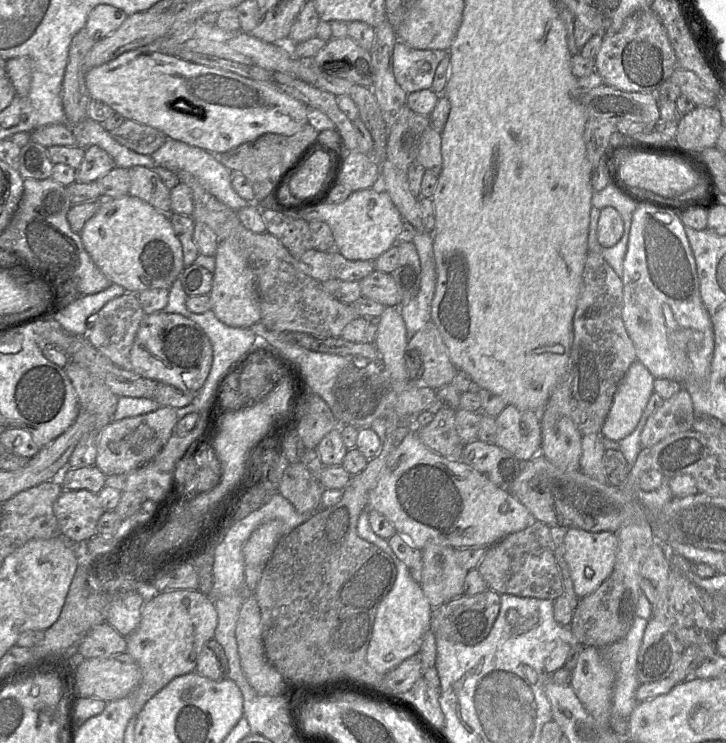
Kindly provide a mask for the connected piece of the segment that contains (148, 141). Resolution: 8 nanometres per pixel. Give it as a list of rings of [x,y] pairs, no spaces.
[[[127,119],[121,126],[109,133],[121,145],[142,155],[152,155],[167,139],[163,132]]]

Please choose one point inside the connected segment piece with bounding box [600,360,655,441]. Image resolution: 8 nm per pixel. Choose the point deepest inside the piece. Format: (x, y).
(635, 389)

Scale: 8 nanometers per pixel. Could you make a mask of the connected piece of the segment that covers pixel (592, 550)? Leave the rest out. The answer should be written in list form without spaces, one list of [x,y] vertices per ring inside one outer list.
[[[568,528],[564,536],[563,555],[578,598],[594,592],[609,577],[614,568],[618,546],[616,533],[589,532],[579,528]]]

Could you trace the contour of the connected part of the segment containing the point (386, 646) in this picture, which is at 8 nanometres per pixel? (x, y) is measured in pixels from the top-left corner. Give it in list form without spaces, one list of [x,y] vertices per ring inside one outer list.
[[[368,510],[363,511],[359,516],[357,534],[388,554],[396,567],[395,582],[378,607],[367,651],[369,665],[379,674],[386,674],[404,660],[419,653],[423,635],[430,630],[433,607],[427,600],[421,585],[415,582],[406,565],[395,555],[388,540],[374,533],[369,523]]]

